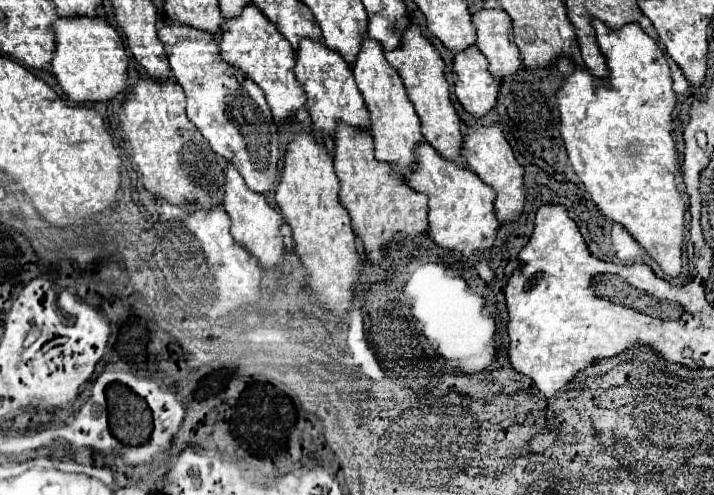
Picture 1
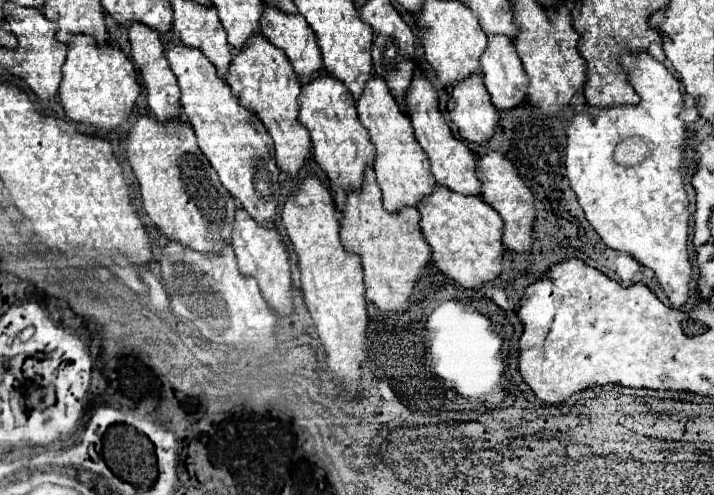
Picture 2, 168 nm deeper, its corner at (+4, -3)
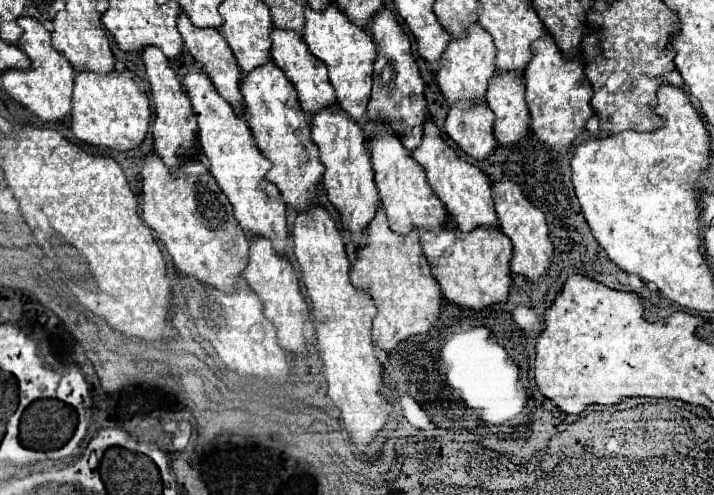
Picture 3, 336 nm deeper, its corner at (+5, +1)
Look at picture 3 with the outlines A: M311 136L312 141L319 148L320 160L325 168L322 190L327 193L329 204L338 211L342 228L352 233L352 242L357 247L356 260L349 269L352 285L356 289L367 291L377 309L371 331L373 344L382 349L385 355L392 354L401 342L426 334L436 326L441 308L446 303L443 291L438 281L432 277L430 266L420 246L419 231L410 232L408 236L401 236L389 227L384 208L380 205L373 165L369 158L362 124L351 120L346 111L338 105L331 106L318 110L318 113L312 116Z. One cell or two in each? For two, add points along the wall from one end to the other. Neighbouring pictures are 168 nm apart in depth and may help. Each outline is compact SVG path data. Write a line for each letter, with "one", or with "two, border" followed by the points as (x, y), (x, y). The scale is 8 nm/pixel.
A: two, border (379, 204), (364, 232), (366, 243), (357, 249)

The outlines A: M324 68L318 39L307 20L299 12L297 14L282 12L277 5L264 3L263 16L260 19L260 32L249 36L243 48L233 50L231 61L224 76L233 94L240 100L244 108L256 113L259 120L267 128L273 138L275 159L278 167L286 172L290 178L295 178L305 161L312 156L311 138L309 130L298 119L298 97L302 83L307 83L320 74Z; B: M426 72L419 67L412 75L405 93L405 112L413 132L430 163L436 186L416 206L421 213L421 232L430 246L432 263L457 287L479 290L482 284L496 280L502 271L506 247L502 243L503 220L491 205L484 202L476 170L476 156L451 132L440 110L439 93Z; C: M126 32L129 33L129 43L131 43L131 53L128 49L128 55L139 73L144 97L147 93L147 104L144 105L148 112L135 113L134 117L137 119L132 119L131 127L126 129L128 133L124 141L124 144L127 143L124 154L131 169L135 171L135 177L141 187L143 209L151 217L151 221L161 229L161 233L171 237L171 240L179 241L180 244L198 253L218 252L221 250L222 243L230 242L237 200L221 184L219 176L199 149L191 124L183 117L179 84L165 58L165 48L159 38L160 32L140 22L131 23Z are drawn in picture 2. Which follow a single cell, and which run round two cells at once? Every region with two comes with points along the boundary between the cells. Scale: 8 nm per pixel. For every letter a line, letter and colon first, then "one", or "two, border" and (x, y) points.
A: two, border (260, 31), (282, 50), (301, 84)
B: two, border (436, 184), (446, 185), (463, 194), (479, 194)
C: two, border (148, 110), (159, 120), (167, 120), (176, 115), (182, 117)

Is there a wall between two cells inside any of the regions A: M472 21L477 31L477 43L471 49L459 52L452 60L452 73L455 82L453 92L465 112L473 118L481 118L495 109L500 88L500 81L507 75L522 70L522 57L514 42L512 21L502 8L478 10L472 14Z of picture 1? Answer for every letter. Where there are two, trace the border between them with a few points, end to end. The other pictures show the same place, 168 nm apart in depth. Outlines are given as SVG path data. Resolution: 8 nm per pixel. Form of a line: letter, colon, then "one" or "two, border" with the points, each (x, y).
A: two, border (476, 45), (487, 60), (488, 72), (498, 82)

